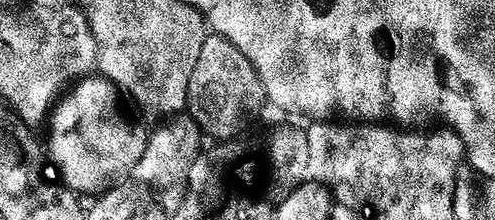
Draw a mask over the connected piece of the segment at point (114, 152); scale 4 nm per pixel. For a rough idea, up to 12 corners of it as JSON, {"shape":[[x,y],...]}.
{"shape":[[91,73],[73,84],[46,151],[61,186],[94,197],[125,180],[146,135]]}

